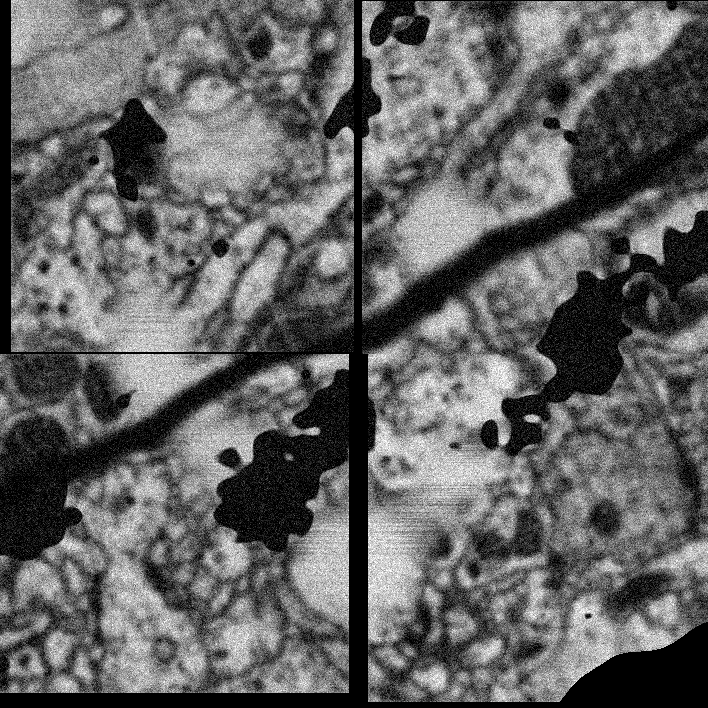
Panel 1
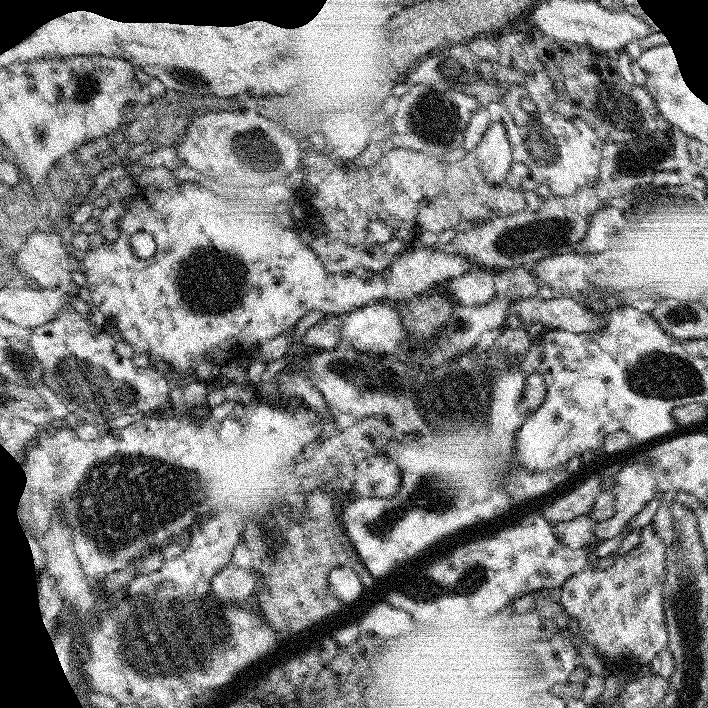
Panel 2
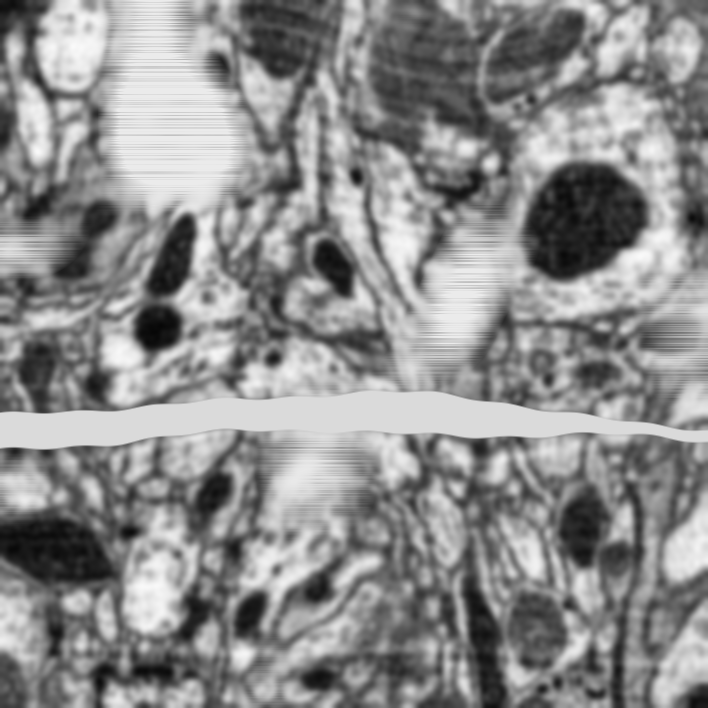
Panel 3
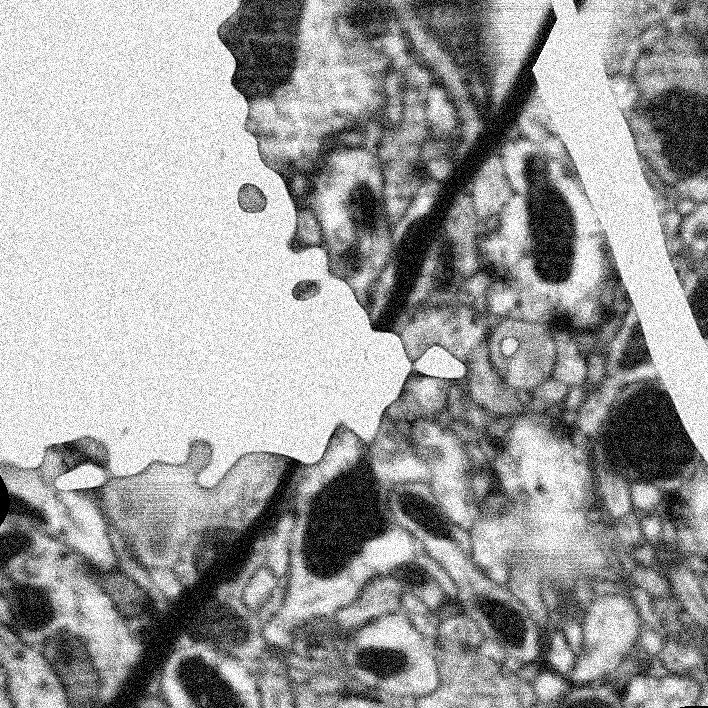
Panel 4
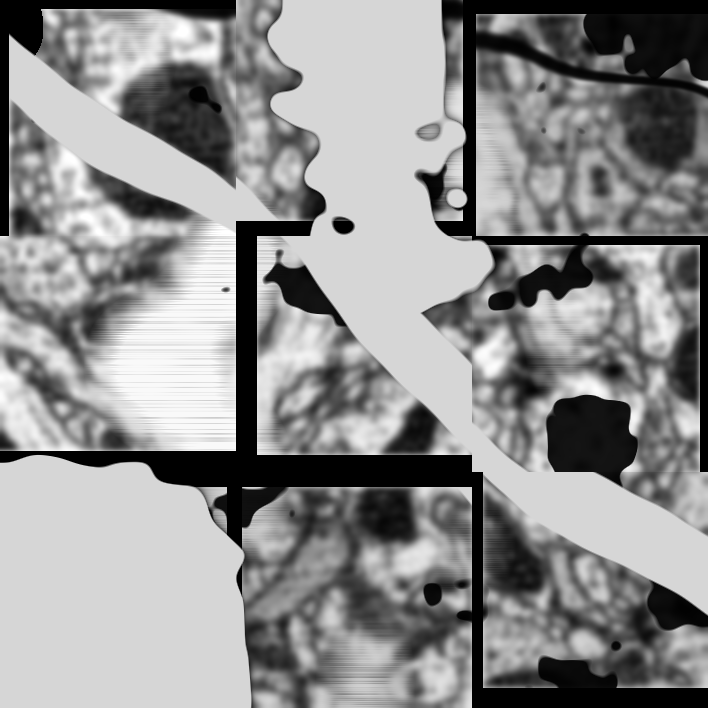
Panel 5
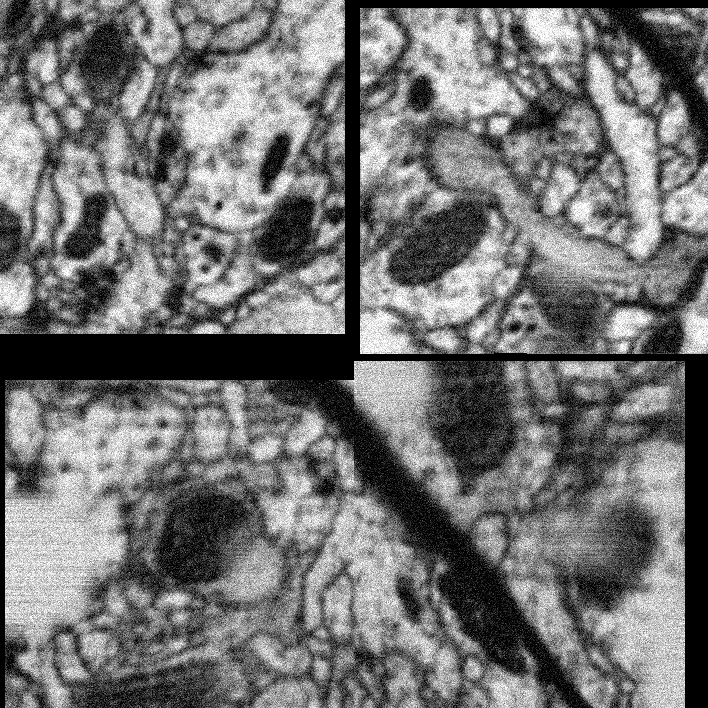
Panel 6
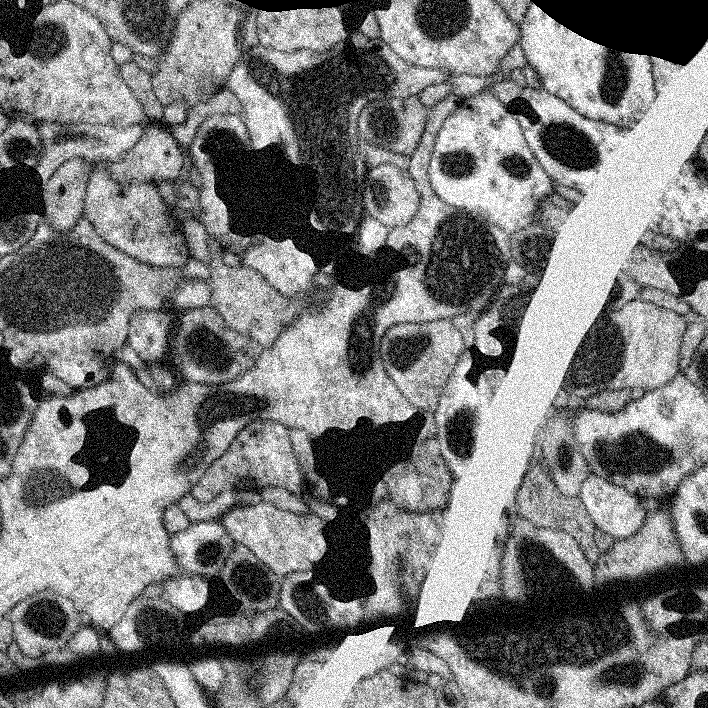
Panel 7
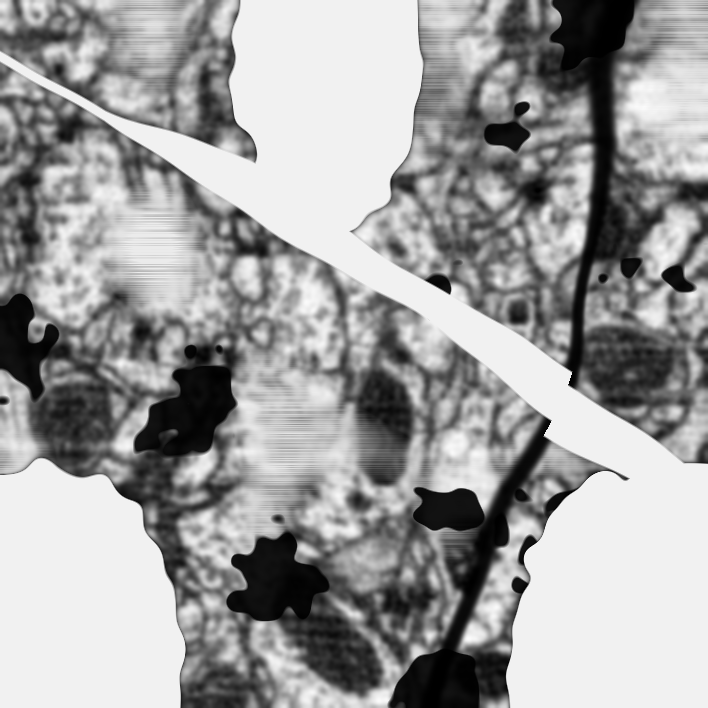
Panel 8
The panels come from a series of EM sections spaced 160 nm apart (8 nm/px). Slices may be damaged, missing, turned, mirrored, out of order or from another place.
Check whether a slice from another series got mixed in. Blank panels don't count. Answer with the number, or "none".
7

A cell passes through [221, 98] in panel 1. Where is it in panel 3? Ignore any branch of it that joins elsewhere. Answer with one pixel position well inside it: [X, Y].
[619, 414]

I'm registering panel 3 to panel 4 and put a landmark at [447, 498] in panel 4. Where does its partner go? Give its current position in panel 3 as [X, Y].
[266, 596]

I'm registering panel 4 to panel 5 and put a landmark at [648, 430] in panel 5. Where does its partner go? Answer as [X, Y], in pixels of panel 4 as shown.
[583, 496]

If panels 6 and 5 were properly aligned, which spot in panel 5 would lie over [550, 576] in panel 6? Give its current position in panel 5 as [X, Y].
[233, 139]

